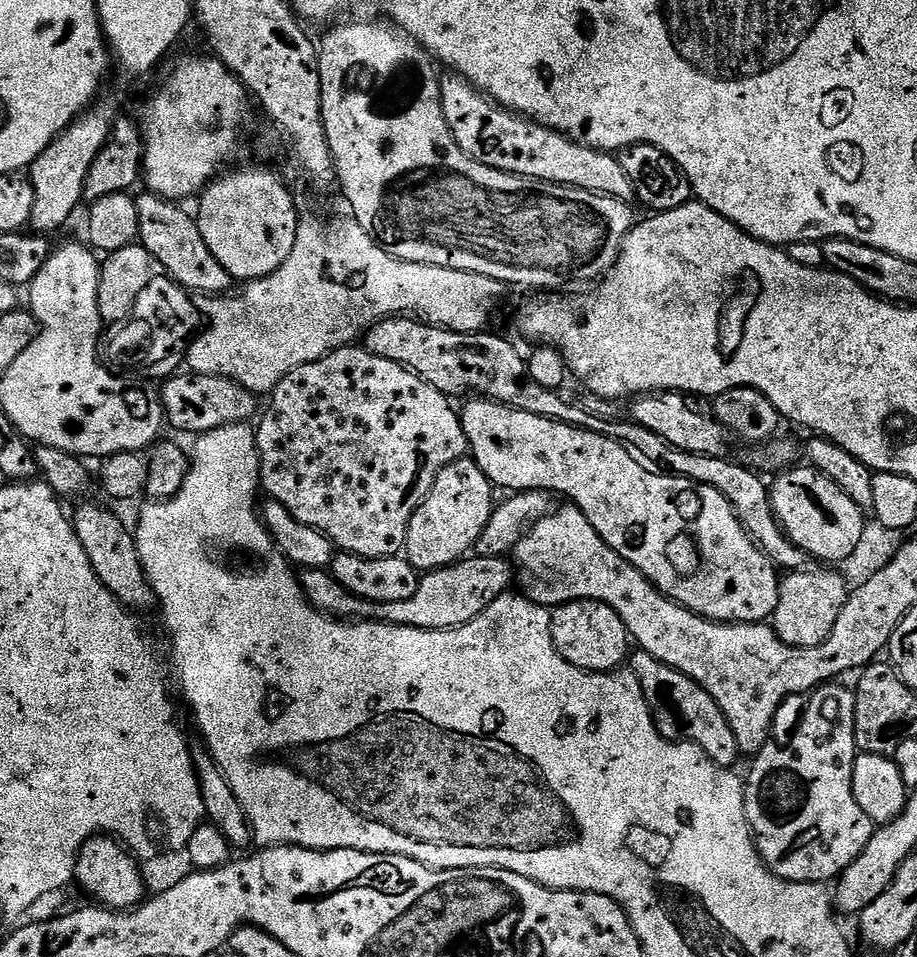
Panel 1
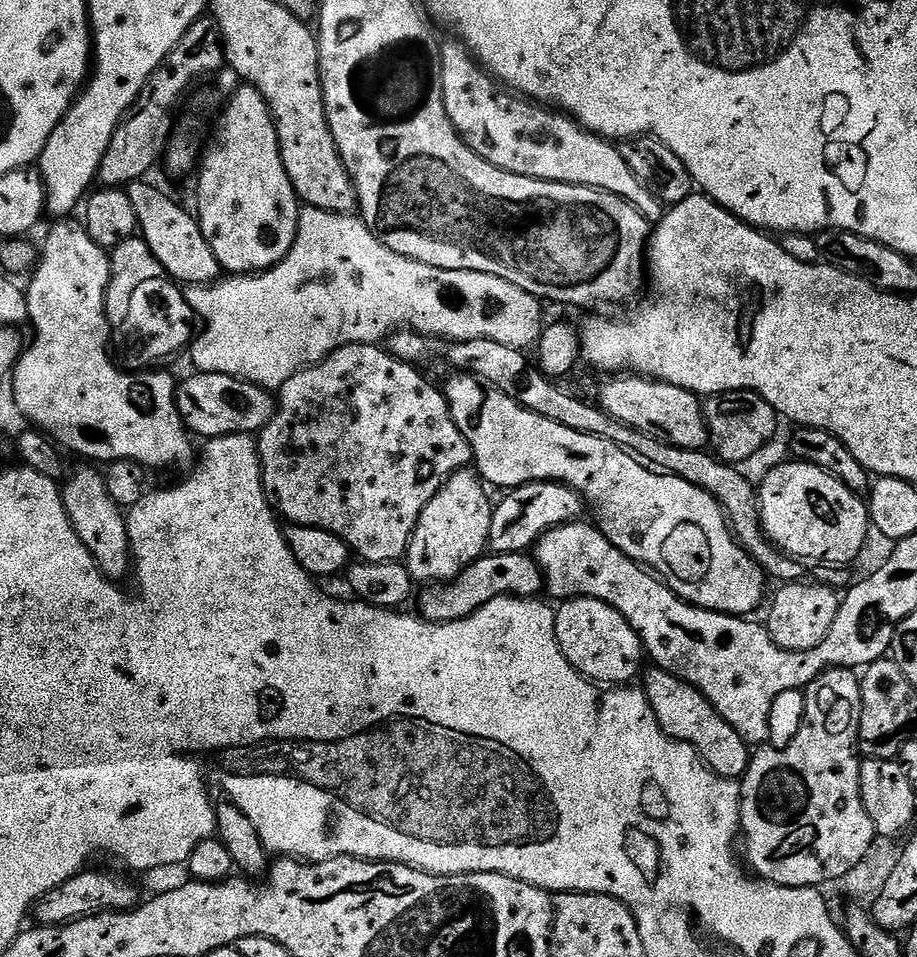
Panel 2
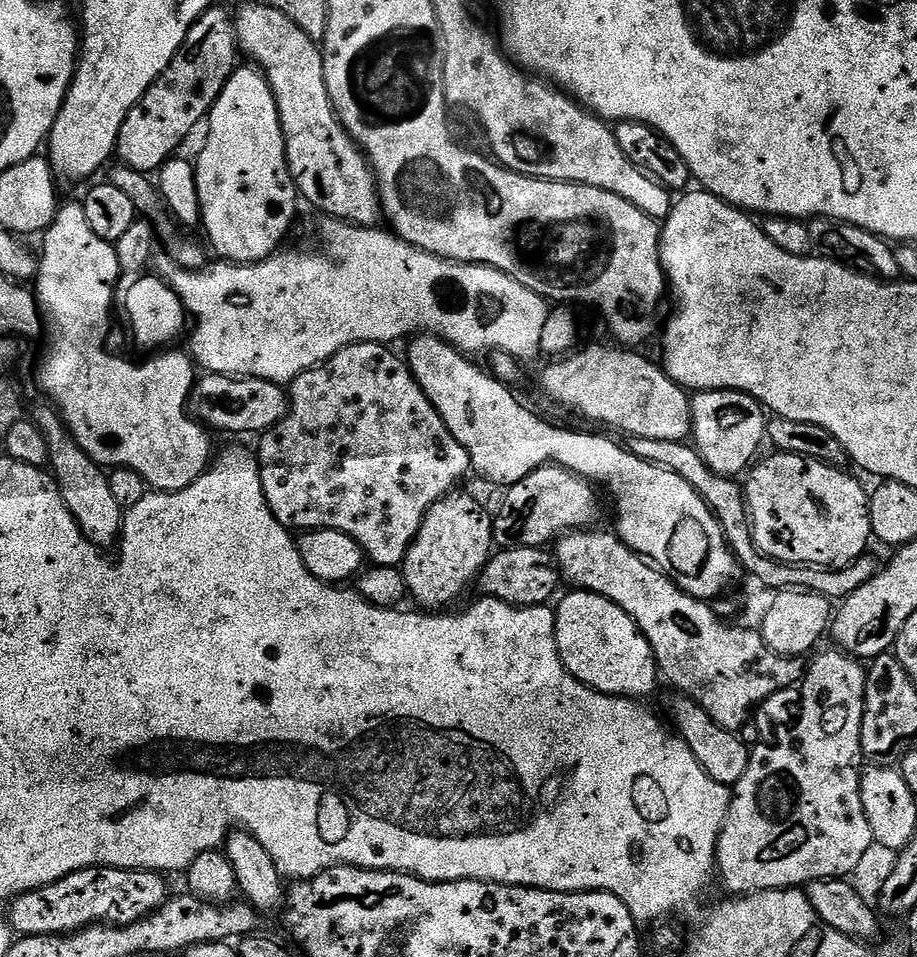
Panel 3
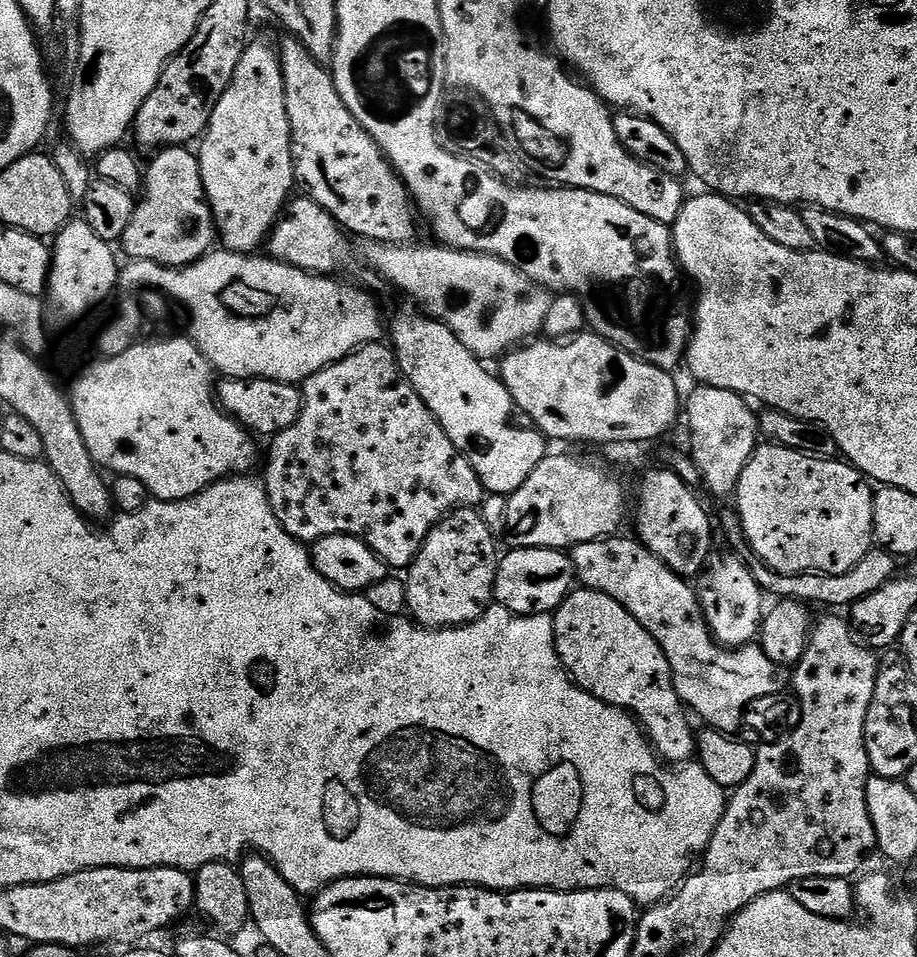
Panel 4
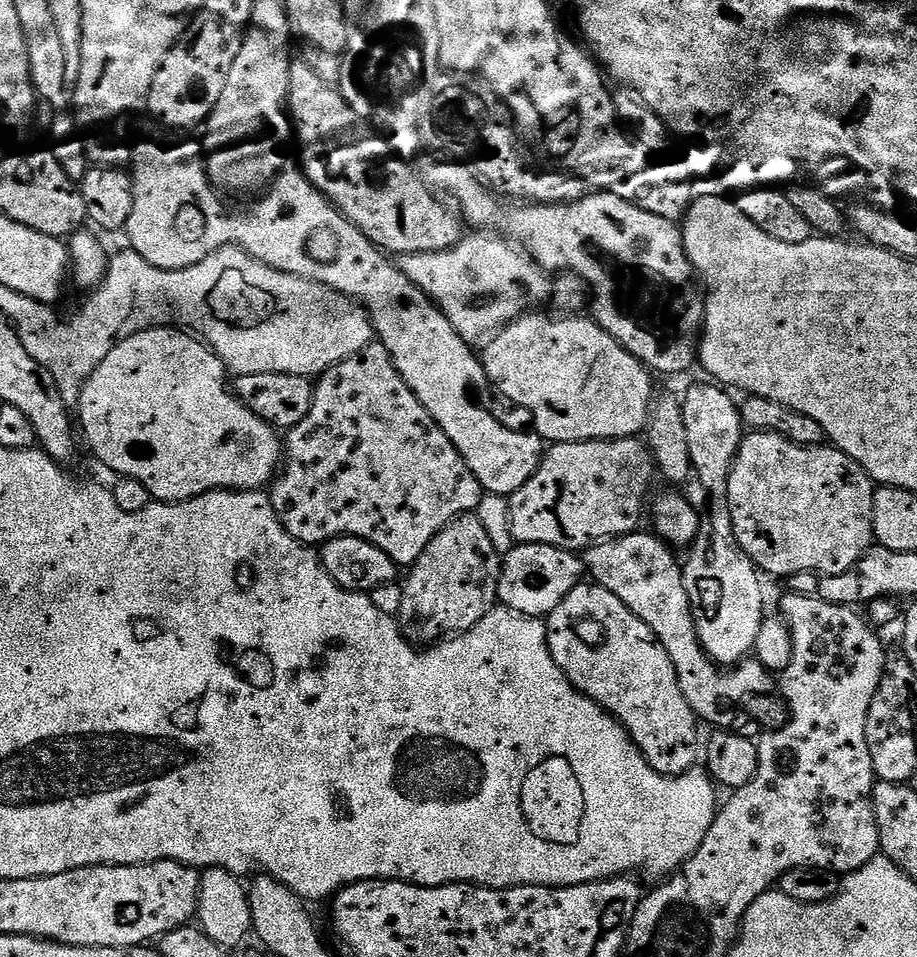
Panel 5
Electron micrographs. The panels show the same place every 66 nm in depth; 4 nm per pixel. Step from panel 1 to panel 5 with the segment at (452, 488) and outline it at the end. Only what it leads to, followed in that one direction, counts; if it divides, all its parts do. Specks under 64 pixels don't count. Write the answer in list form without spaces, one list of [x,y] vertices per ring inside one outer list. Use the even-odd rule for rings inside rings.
[[[476,514],[452,520],[433,538],[430,546],[422,552],[422,558],[418,558],[418,562],[407,569],[408,581],[403,581],[402,584],[404,597],[398,623],[408,643],[413,646],[432,646],[478,626],[478,622],[482,622],[482,618],[486,618],[486,614],[497,607],[501,563],[502,556],[496,552],[494,543],[490,542],[490,537]]]

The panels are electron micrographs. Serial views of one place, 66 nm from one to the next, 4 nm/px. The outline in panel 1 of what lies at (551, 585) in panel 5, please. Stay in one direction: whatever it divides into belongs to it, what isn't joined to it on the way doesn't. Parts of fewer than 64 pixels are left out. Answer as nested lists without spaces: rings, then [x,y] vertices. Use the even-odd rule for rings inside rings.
[[[469,555],[457,564],[439,568],[433,572],[425,572],[418,582],[418,590],[406,602],[370,602],[355,596],[346,590],[332,577],[331,571],[323,568],[313,568],[305,571],[302,576],[304,594],[308,597],[313,608],[323,616],[331,616],[333,620],[347,620],[356,622],[362,620],[375,620],[378,624],[393,624],[394,626],[410,626],[418,630],[450,630],[466,626],[490,602],[499,596],[505,595],[508,588],[514,584],[514,568],[503,556]]]

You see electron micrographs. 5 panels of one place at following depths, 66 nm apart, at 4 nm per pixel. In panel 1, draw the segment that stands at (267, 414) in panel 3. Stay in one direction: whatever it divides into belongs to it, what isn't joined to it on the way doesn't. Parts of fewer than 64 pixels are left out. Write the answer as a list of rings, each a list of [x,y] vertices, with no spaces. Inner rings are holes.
[[[200,373],[180,375],[173,374],[167,377],[159,389],[167,423],[173,424],[178,431],[192,432],[191,434],[209,432],[227,424],[243,424],[251,421],[252,415],[257,415],[257,397],[238,382],[222,376]]]

